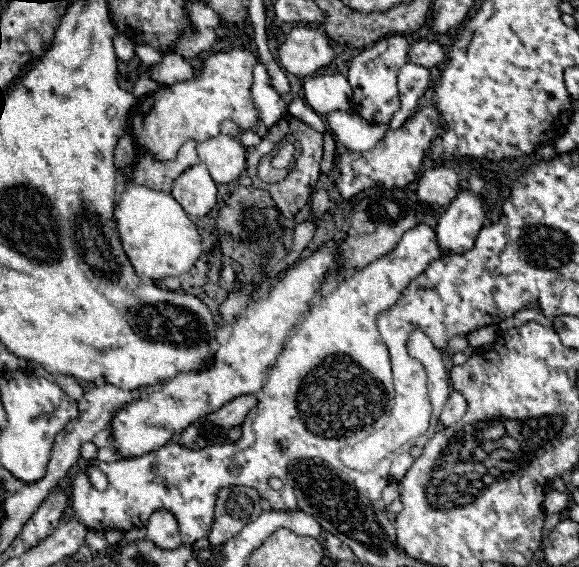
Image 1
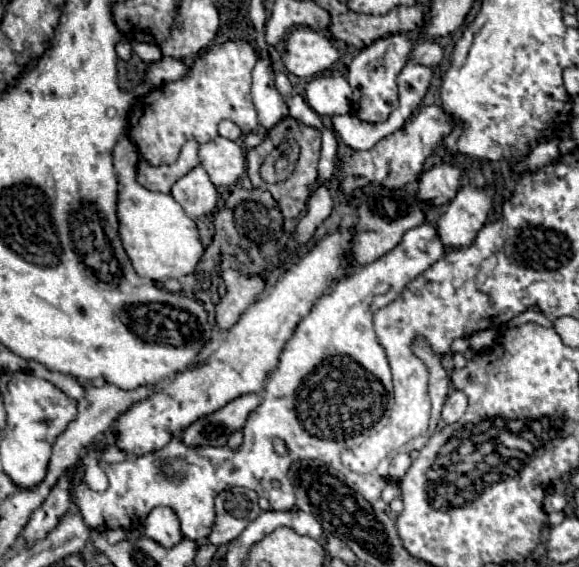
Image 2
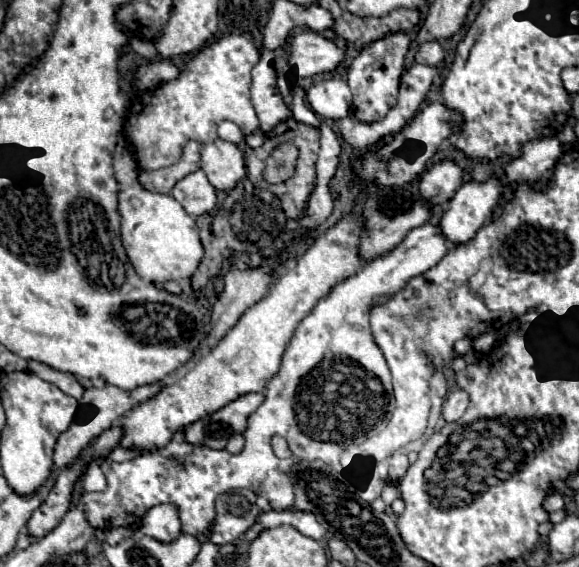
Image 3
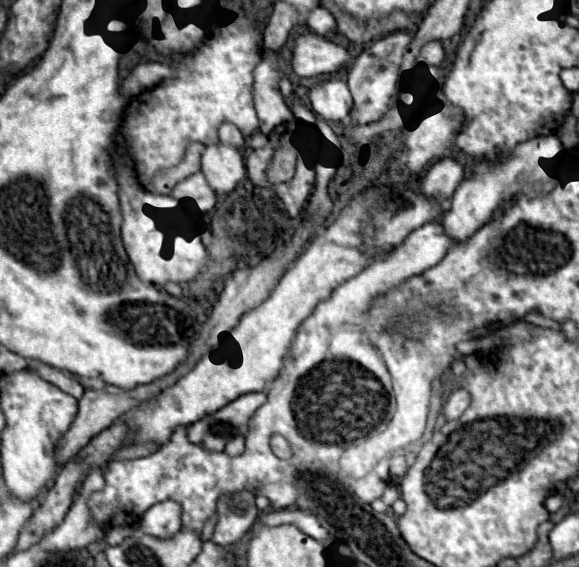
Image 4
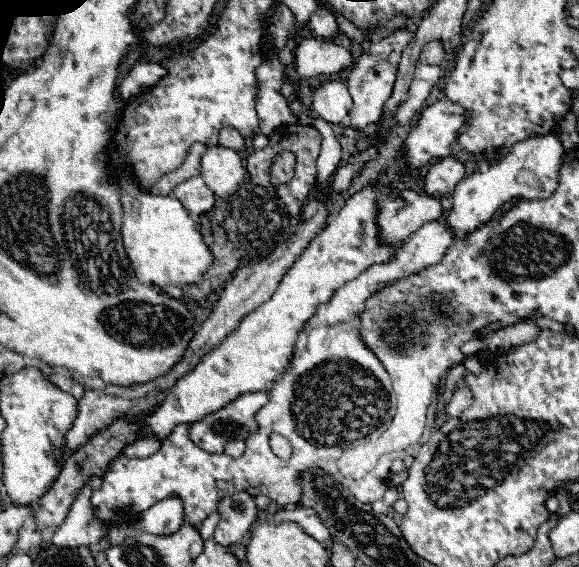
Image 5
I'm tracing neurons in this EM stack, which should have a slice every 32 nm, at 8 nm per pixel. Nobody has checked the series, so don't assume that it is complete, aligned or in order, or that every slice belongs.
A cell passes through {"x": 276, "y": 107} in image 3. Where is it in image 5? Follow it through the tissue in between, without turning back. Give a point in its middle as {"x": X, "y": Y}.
{"x": 274, "y": 111}

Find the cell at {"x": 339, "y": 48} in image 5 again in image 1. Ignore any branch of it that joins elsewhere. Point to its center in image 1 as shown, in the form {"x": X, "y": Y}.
{"x": 305, "y": 51}

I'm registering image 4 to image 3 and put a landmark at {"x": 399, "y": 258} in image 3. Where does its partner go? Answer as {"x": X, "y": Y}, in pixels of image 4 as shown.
{"x": 399, "y": 258}

